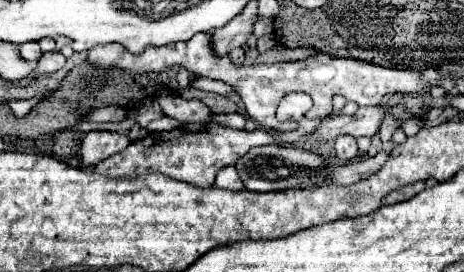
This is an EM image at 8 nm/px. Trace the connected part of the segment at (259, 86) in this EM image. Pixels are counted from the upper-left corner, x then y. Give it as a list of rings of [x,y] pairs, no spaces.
[[[198,33],[188,41],[178,41],[170,43],[166,47],[146,47],[146,51],[138,55],[130,55],[122,45],[118,43],[108,43],[102,47],[94,47],[88,51],[88,61],[98,65],[100,69],[108,67],[120,67],[132,73],[158,73],[162,69],[168,69],[172,65],[182,65],[190,73],[210,77],[210,79],[220,79],[242,97],[246,105],[246,113],[260,123],[266,129],[276,129],[276,131],[296,131],[298,123],[280,123],[276,121],[276,107],[280,99],[292,91],[302,91],[308,93],[314,101],[314,107],[310,109],[308,119],[324,119],[332,113],[332,97],[342,95],[348,101],[358,103],[360,107],[366,105],[380,105],[380,101],[390,95],[390,93],[402,93],[402,95],[412,95],[420,91],[430,91],[434,83],[424,81],[418,73],[412,71],[398,71],[398,69],[386,69],[380,65],[372,65],[366,61],[358,59],[342,59],[334,57],[328,53],[316,53],[308,59],[302,61],[292,61],[292,63],[274,63],[274,67],[238,67],[232,63],[230,55],[216,57],[210,51],[210,35],[208,33]]]

